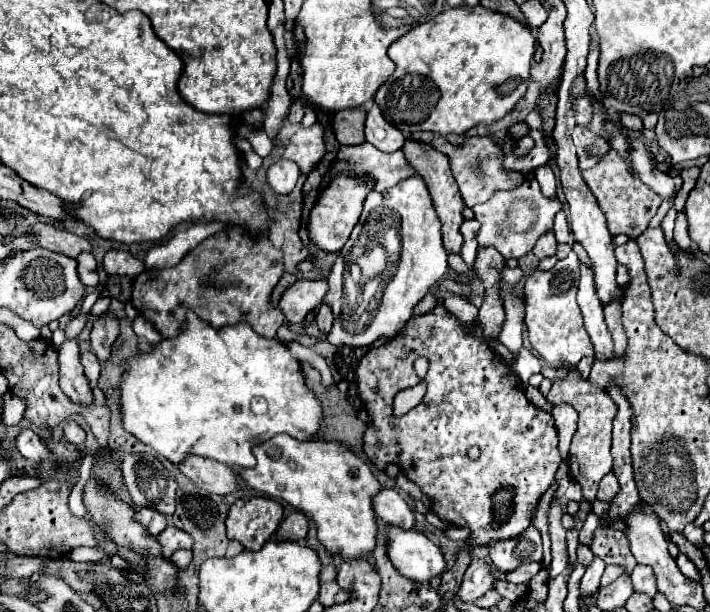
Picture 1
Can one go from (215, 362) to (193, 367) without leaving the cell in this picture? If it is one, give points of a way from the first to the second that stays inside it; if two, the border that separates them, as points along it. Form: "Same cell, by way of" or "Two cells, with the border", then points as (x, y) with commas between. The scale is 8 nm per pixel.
Same cell, by way of (204, 366)

